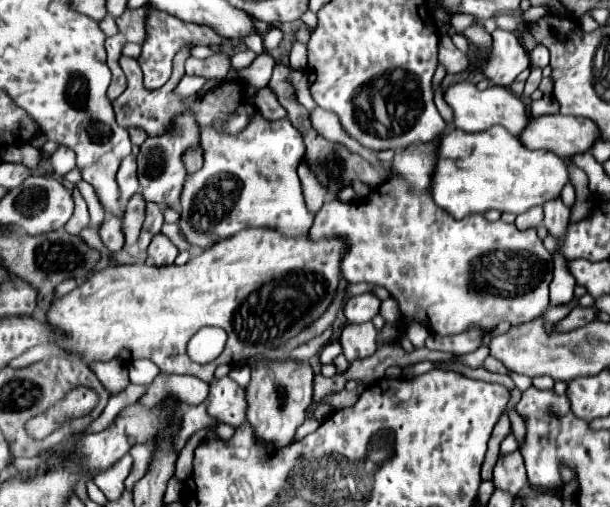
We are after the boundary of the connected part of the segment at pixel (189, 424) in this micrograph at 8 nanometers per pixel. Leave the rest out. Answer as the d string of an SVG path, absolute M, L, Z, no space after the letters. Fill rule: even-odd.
M205 403L189 407L189 411L183 413L183 425L181 425L181 429L179 429L179 435L175 437L175 447L181 451L181 447L187 443L187 439L189 439L195 431L205 429L205 427L211 427L213 423L217 423L217 421L213 421L213 417L207 415Z

